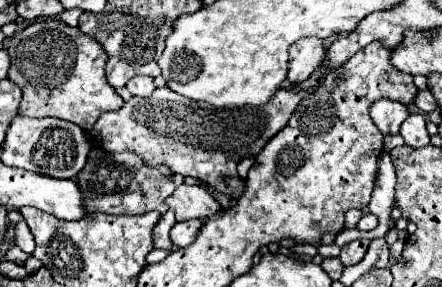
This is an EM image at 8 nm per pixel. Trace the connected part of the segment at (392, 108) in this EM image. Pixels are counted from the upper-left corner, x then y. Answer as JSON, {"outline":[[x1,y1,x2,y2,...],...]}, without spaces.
{"outline":[[382,98,376,104,372,104,370,114,372,114,372,120,376,122,376,126,380,128,382,134,398,134,400,132,400,124,408,118,410,112,400,102]]}

